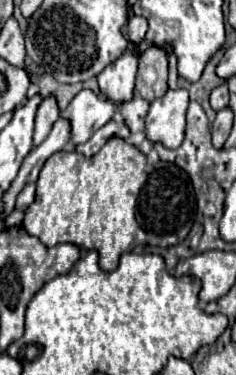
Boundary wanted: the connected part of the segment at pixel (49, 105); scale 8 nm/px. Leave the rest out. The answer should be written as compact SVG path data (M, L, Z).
M44 98L38 112L36 112L36 128L34 128L34 146L40 144L52 130L52 122L60 116L58 104L54 98Z

